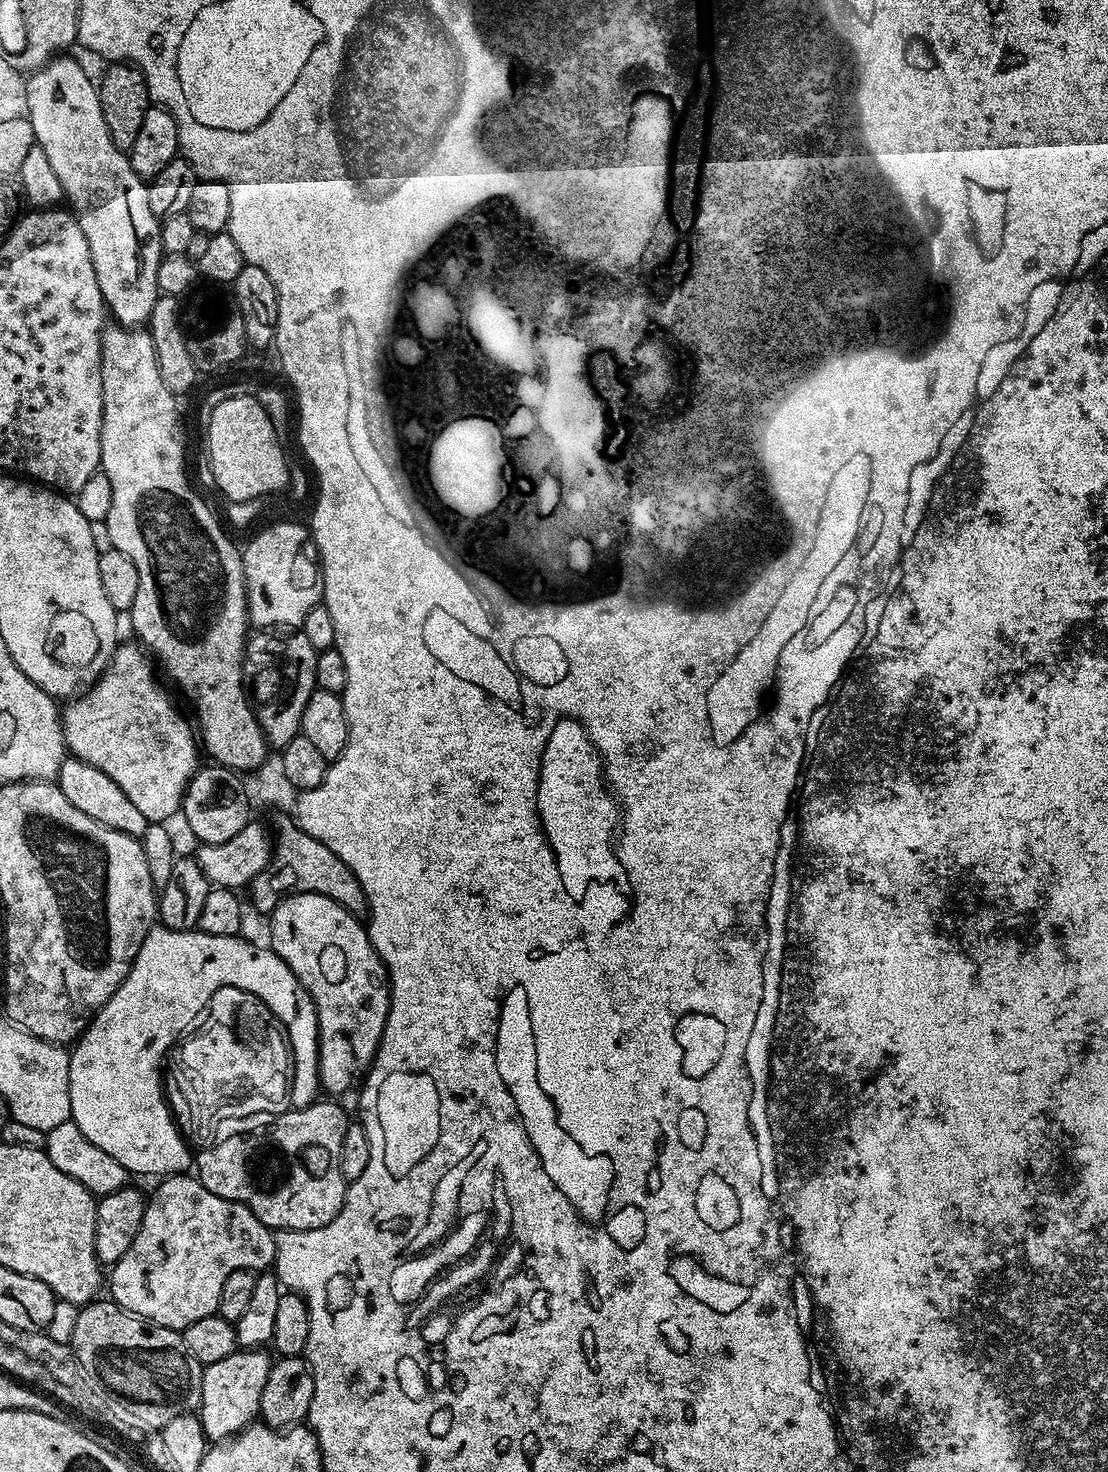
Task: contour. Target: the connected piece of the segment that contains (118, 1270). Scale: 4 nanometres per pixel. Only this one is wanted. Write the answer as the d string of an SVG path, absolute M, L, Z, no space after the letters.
M172 1174L164 1179L159 1181L161 1184L156 1193L147 1197L142 1226L138 1226L130 1250L122 1254L117 1264L111 1265L110 1296L119 1308L141 1316L151 1324L183 1330L198 1322L198 1318L216 1315L222 1282L226 1282L234 1270L241 1268L259 1274L271 1269L276 1263L276 1247L273 1229L266 1227L244 1204L210 1194L210 1190L206 1190L206 1186L202 1186L192 1174Z

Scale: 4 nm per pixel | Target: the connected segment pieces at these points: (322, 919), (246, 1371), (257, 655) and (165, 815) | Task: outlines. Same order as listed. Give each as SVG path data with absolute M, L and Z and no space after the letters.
M322 894L285 895L270 920L272 951L294 970L316 1007L320 1087L325 1093L344 1092L367 1073L376 1058L392 1005L388 969L381 964L367 927Z
M258 1348L237 1350L205 1367L198 1417L209 1441L230 1440L259 1417L262 1389L266 1387L266 1378L270 1378L274 1363L273 1357L266 1353Z
M260 630L246 645L244 683L252 712L264 731L269 749L283 750L300 735L306 702L310 702L310 694L317 689L314 674L316 653L316 648L310 646L310 641L302 630L292 630L287 634L280 630Z
M121 643L95 684L65 703L64 743L75 759L90 762L114 778L149 822L168 822L181 811L184 791L201 767L202 752L190 720L188 725L171 694L160 685L153 657L139 643L131 643Z

